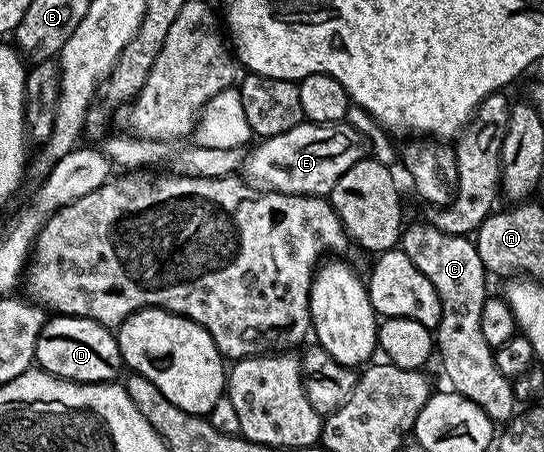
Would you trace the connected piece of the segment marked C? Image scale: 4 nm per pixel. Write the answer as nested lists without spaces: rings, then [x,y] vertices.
[[[429,221],[414,222],[402,231],[400,249],[406,253],[408,260],[432,280],[436,296],[440,296],[440,324],[436,331],[436,354],[442,357],[442,370],[450,381],[449,389],[464,396],[476,404],[491,422],[505,424],[515,417],[516,399],[511,379],[496,368],[494,347],[484,340],[480,329],[480,312],[488,297],[486,281],[488,275],[480,260],[477,245],[465,234],[440,232],[440,228],[430,225]]]

